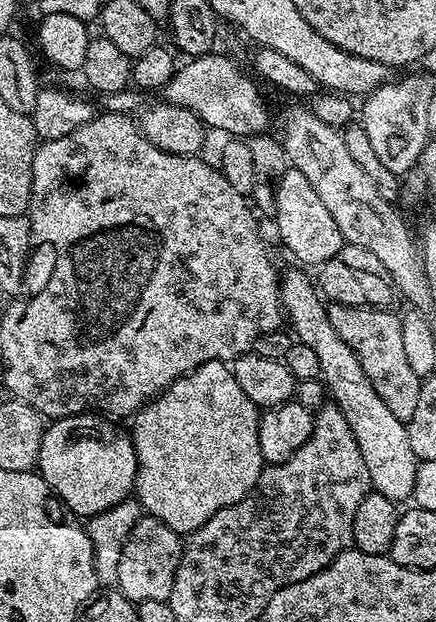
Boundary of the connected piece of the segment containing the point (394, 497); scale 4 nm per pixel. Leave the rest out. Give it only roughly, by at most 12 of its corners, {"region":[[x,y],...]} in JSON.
{"region":[[302,268],[281,277],[286,324],[313,347],[321,380],[355,433],[372,490],[414,498],[420,462],[329,323]]}

